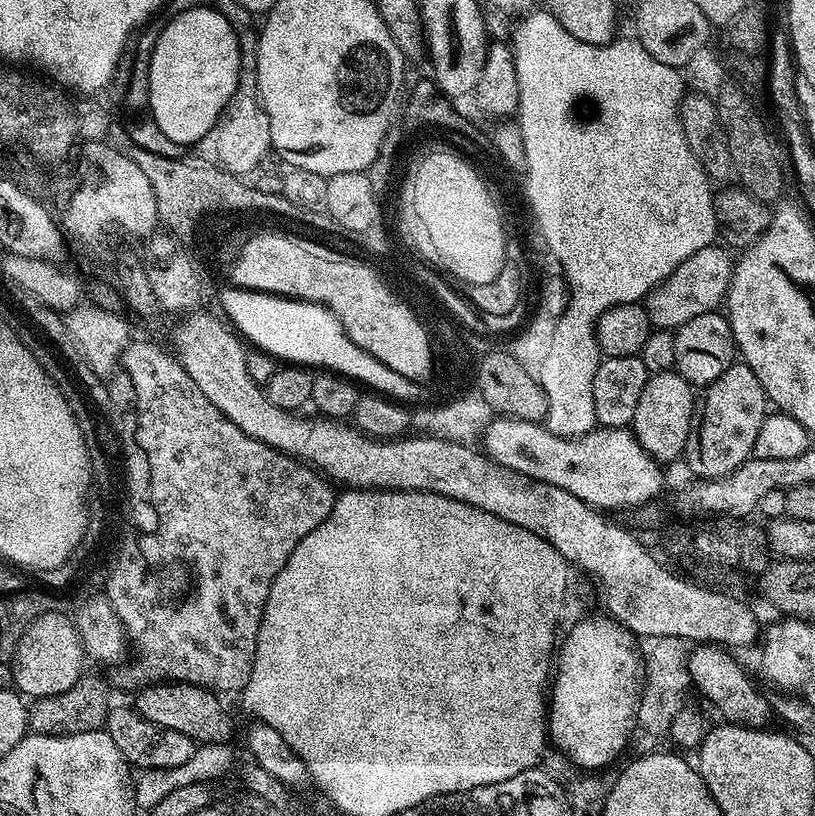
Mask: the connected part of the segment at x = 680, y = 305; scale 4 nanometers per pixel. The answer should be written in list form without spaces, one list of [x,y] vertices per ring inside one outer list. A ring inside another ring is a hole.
[[[713,246],[686,258],[686,262],[682,262],[682,266],[678,266],[678,270],[674,270],[674,274],[670,274],[646,298],[648,316],[653,325],[660,330],[675,330],[690,322],[690,318],[698,318],[698,314],[717,311],[725,303],[732,281],[734,260],[728,254],[727,247]]]

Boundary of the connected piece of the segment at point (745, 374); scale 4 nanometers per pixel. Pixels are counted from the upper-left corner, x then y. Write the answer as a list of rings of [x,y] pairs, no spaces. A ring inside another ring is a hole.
[[[734,362],[717,380],[707,384],[703,392],[692,422],[692,433],[684,447],[684,456],[693,477],[713,480],[738,470],[753,459],[754,441],[758,438],[758,430],[762,430],[770,405],[762,390],[762,382],[758,382],[754,370],[743,362]]]

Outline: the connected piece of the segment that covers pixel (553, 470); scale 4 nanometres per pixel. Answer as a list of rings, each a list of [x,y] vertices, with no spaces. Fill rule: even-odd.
[[[493,418],[482,432],[484,445],[482,451],[488,459],[506,466],[510,470],[518,470],[518,474],[526,474],[531,480],[550,482],[570,494],[574,494],[584,504],[591,504],[597,510],[608,508],[643,508],[657,499],[656,495],[664,488],[664,472],[660,461],[650,455],[638,442],[638,438],[628,428],[595,427],[585,436],[569,438],[548,431],[543,423],[515,420],[509,418]]]

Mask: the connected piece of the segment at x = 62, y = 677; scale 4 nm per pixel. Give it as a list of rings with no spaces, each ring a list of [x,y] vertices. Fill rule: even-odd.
[[[44,612],[36,621],[33,619],[21,634],[11,662],[12,683],[17,693],[28,698],[62,694],[62,690],[70,690],[70,686],[85,675],[84,664],[84,647],[75,623],[60,612]]]

